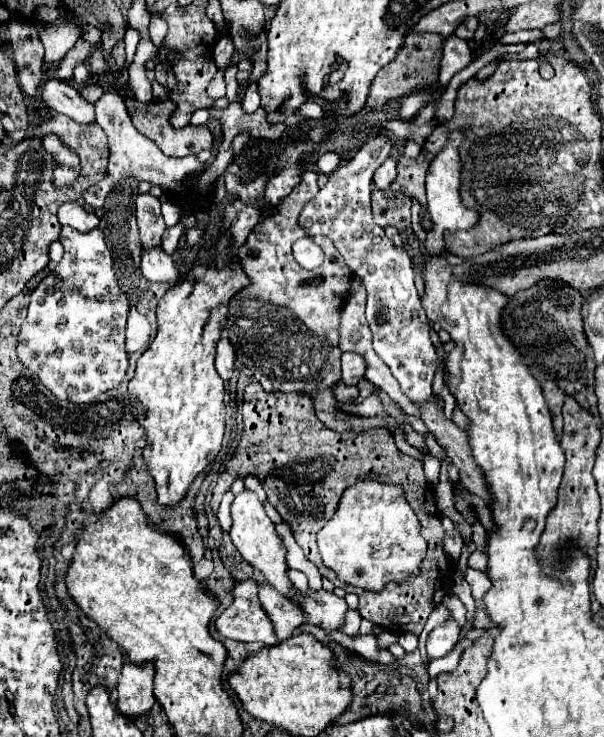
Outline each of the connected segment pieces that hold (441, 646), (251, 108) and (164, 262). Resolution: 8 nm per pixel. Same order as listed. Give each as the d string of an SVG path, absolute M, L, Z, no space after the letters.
M450 619L446 625L442 627L436 627L430 635L428 635L428 641L426 641L426 647L428 647L428 657L430 659L440 659L440 657L446 657L454 645L458 643L458 635L460 635L460 627L454 619Z
M253 81L247 86L245 98L242 103L243 111L248 114L255 113L258 107L260 107L260 100L257 82Z
M160 247L142 251L140 271L148 281L156 283L178 283L182 279L178 267L174 265L174 259L166 255Z

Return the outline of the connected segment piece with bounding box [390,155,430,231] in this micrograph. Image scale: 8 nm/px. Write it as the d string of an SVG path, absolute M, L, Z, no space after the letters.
M418 155L416 159L402 159L398 163L398 177L392 183L392 191L404 193L412 199L416 199L424 207L424 217L422 217L422 227L424 231L430 229L430 217L426 217L426 195L424 195L424 155Z

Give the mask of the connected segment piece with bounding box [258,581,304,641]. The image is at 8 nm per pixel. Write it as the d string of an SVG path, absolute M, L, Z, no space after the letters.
M268 581L258 583L258 597L262 603L262 609L270 617L278 641L288 639L296 627L304 623L304 613L298 605L294 605L288 597L282 597Z

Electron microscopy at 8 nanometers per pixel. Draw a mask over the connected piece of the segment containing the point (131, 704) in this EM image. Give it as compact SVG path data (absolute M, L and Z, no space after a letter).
M126 663L120 673L118 681L118 709L122 715L130 719L138 719L150 713L152 705L156 703L152 693L152 679L154 667L152 663L144 663L140 667Z

